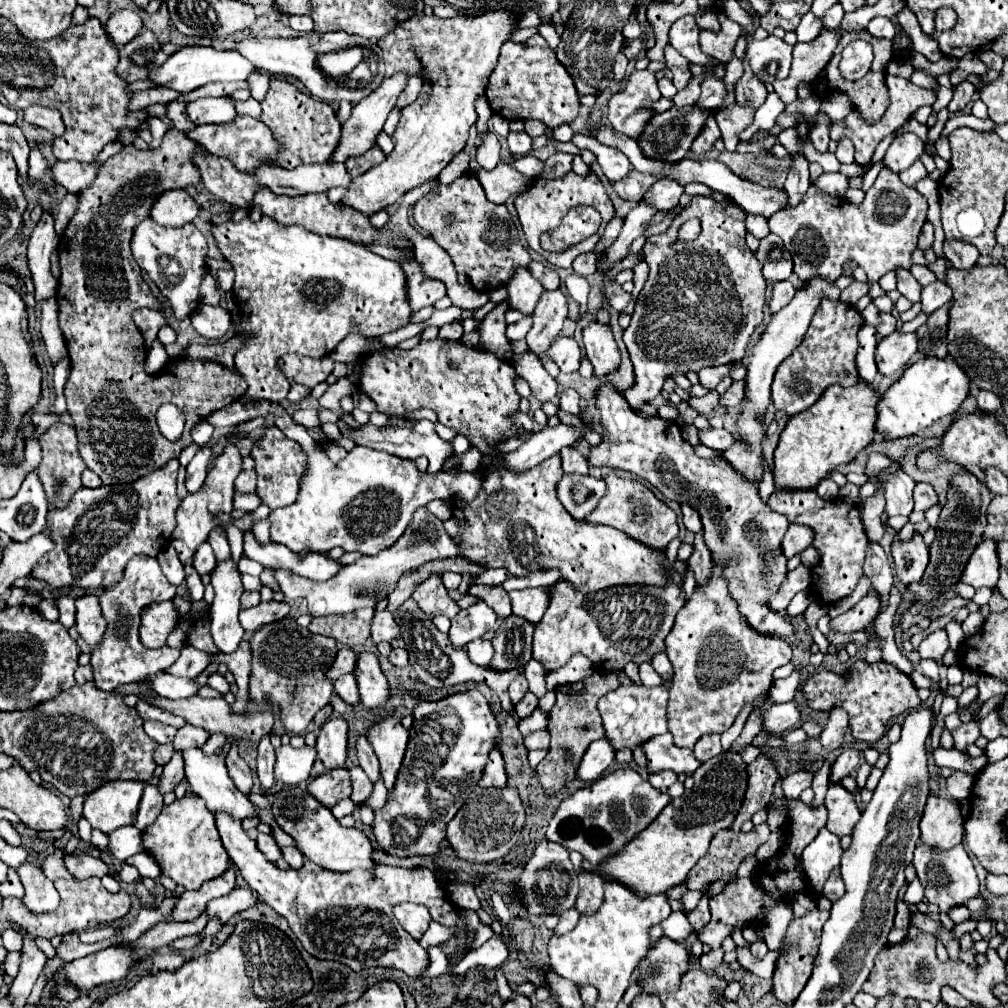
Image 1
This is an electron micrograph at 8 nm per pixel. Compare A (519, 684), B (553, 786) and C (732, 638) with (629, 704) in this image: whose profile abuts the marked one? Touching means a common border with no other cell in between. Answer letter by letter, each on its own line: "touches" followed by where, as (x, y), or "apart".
A: apart
B: touches (599, 711)
C: touches (667, 705)

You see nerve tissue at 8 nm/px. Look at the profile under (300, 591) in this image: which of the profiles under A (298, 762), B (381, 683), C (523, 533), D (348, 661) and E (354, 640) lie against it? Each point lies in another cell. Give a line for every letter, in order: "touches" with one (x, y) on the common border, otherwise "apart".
A: apart
B: apart
C: touches (460, 548)
D: apart
E: touches (344, 613)

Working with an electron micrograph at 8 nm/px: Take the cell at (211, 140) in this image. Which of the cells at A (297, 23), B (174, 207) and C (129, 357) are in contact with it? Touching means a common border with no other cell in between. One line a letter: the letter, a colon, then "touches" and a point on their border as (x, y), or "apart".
A: apart
B: apart
C: touches (198, 142)

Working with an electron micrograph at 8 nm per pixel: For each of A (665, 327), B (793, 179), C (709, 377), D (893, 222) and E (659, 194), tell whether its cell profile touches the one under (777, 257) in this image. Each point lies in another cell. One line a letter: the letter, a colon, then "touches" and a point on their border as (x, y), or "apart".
A: touches (761, 266)
B: apart
C: apart
D: touches (787, 251)
E: apart

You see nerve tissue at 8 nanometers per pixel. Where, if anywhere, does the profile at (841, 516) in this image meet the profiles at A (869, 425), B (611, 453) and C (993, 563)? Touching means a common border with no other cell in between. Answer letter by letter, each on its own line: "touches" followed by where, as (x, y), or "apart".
A: touches (795, 488)
B: touches (778, 512)
C: apart

